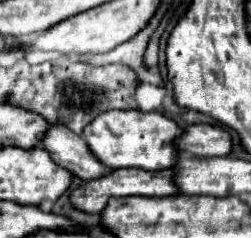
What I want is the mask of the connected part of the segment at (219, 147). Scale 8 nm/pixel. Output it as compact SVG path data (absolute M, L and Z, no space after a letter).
M191 125L177 141L177 147L197 157L227 157L233 151L233 141L219 125Z

